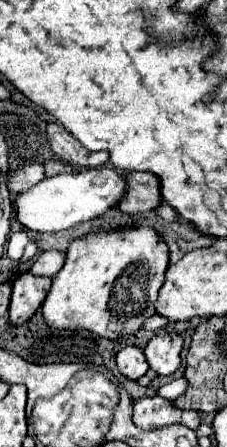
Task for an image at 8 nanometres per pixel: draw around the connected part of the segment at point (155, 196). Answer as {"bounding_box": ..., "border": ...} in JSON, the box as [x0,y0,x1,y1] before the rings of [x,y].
{"bounding_box":[119,172,163,214],"border":[[[127,172],[127,182],[131,186],[131,190],[127,190],[127,198],[123,198],[123,202],[119,202],[119,210],[127,212],[127,214],[141,214],[147,210],[157,210],[163,202],[161,196],[161,180],[151,174],[151,172]]]}

